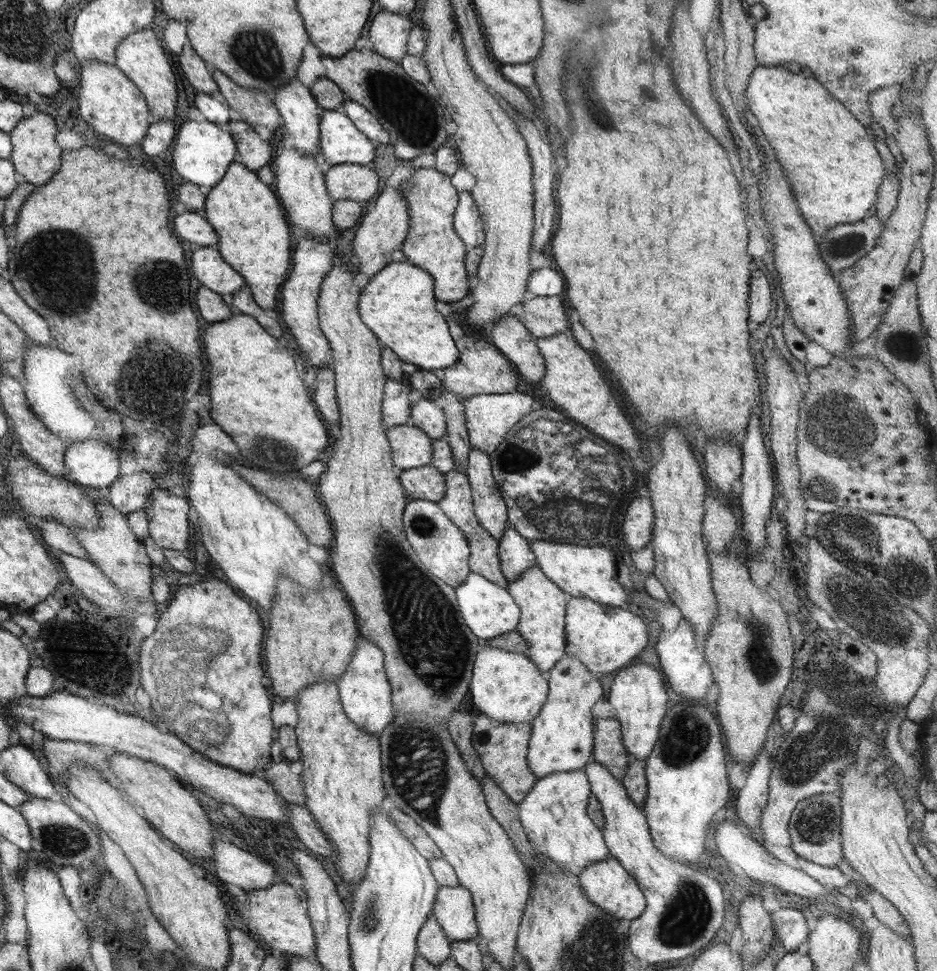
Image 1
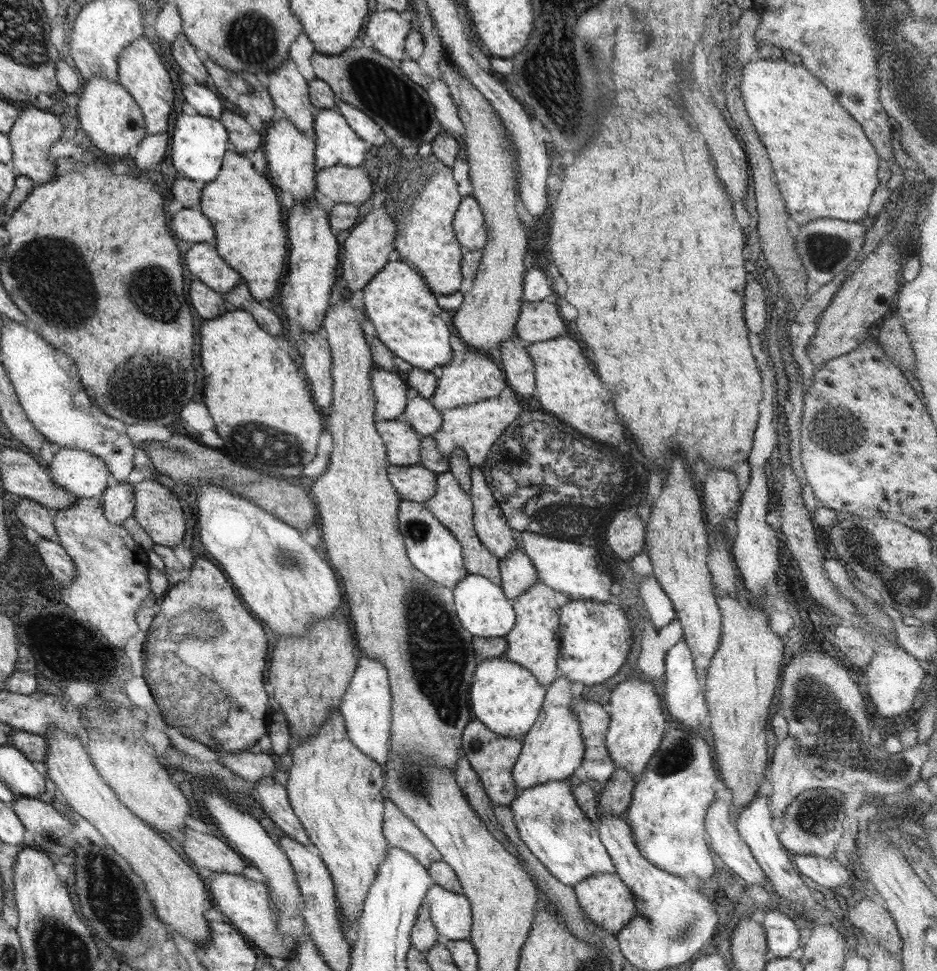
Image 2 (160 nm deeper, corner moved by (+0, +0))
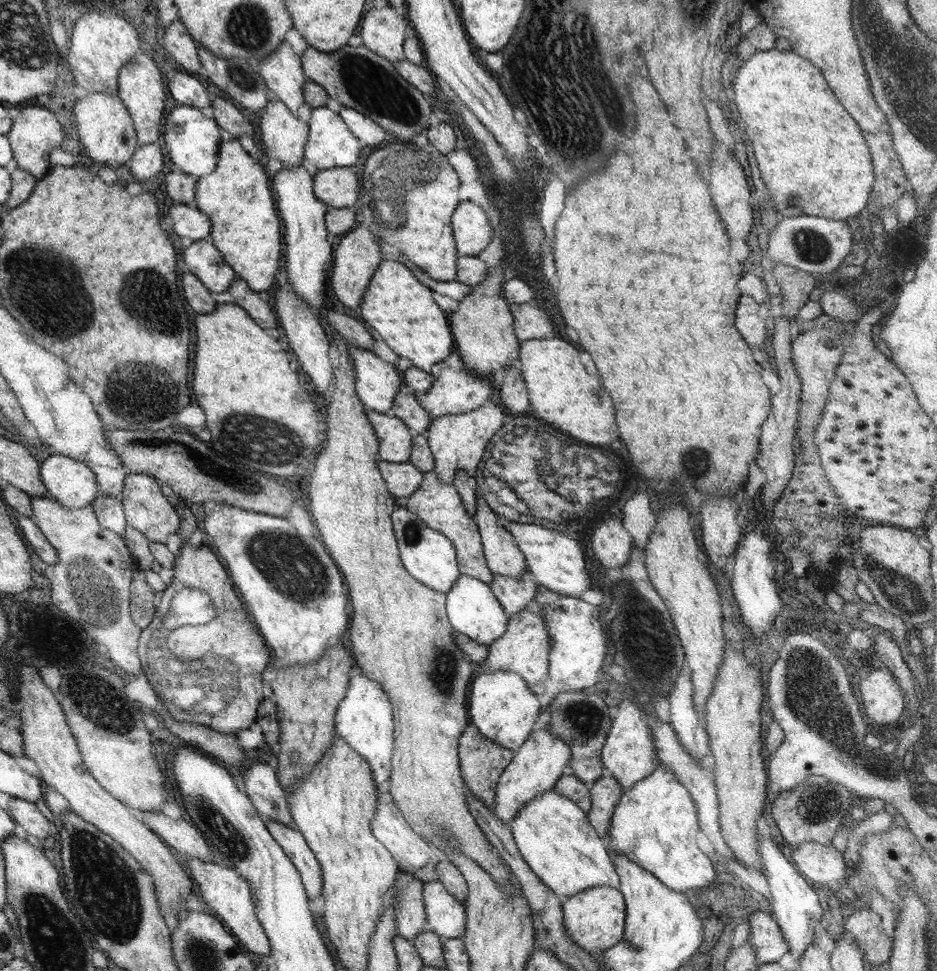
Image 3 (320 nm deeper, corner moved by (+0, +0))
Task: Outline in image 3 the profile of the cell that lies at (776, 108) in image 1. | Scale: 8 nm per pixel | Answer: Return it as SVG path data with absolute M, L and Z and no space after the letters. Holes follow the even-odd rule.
M776 48L767 51L751 50L750 54L746 55L742 66L739 66L738 70L736 70L733 82L734 84L730 90L731 97L736 102L740 118L746 124L744 132L752 140L754 154L756 154L756 160L758 160L758 168L762 172L762 180L766 182L767 194L769 194L769 198L773 202L773 207L780 215L784 217L819 216L837 221L846 221L850 217L858 215L863 208L866 208L875 181L873 164L870 162L870 150L866 146L866 140L862 136L863 132L860 130L859 124L840 106L840 102L832 94L833 90L828 87L827 80L819 68L816 68L803 56L796 54L794 50L783 51Z

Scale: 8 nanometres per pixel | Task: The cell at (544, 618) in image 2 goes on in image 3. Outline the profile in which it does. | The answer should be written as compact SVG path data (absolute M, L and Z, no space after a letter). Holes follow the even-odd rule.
M531 600L524 610L509 617L506 632L489 644L488 656L480 663L482 666L480 672L507 669L521 676L534 694L544 694L546 692L544 684L549 679L549 652L550 637L541 615L541 604Z

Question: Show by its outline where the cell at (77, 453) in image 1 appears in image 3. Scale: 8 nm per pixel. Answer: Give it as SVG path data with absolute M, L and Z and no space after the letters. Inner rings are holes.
M46 455L41 473L48 496L70 509L84 508L103 494L93 469L69 456Z

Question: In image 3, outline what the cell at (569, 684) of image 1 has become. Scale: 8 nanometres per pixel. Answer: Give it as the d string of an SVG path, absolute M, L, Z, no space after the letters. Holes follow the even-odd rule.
M546 725L540 730L532 730L532 734L515 751L510 765L506 766L498 784L496 784L496 798L492 810L506 826L510 827L518 811L530 800L554 789L556 782L564 774L564 768L570 766L571 752L568 745L560 738L549 732Z

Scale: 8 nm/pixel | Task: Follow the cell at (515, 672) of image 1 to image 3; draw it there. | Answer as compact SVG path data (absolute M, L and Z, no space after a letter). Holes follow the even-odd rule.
M499 669L472 678L467 695L469 724L474 725L488 740L517 751L532 734L540 713L540 702L526 681L514 672Z

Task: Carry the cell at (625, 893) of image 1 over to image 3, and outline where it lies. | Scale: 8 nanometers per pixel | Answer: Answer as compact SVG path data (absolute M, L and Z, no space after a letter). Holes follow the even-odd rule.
M597 886L583 890L565 898L562 911L564 911L564 918L562 918L564 928L569 937L573 938L574 944L591 955L618 944L624 936L626 906L619 888Z

